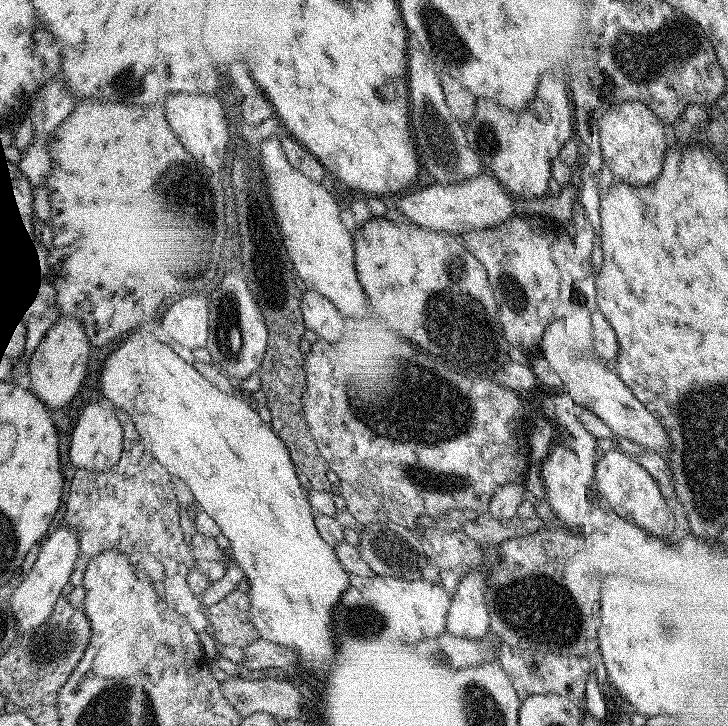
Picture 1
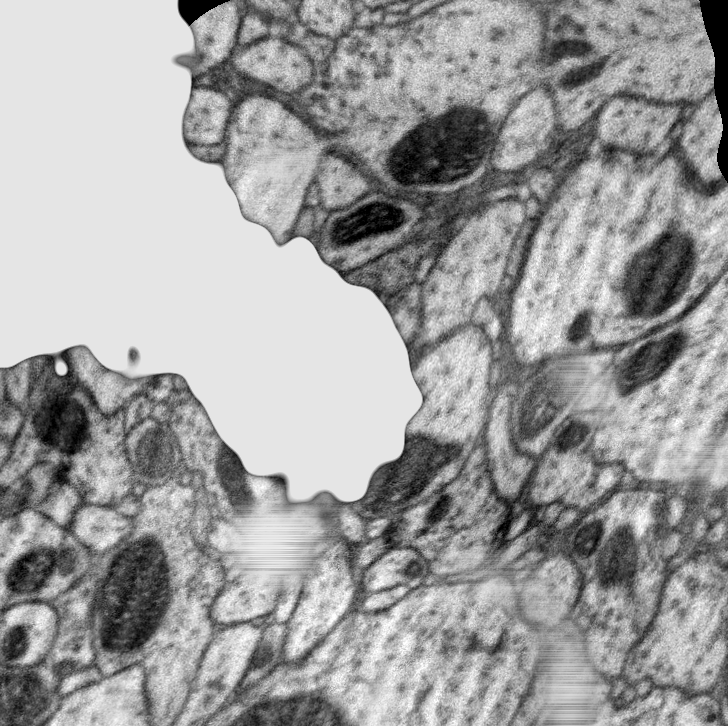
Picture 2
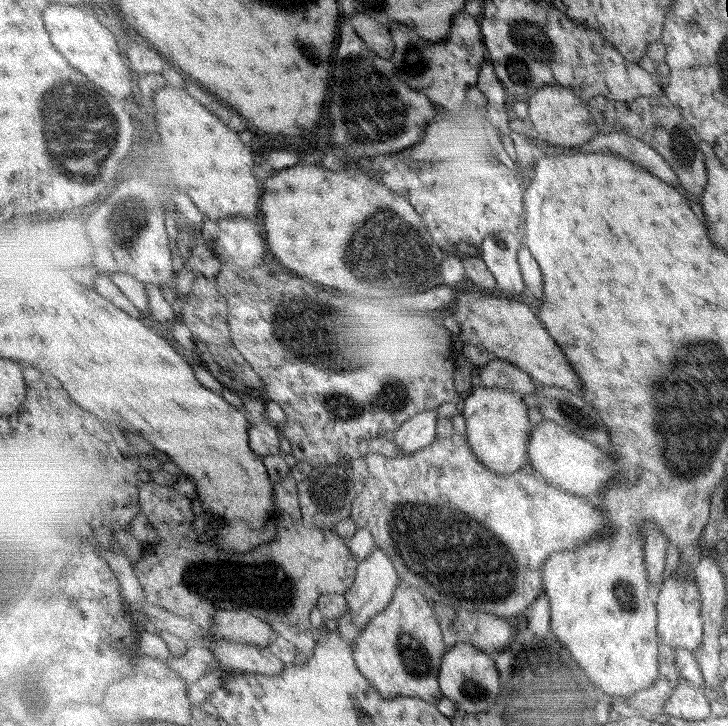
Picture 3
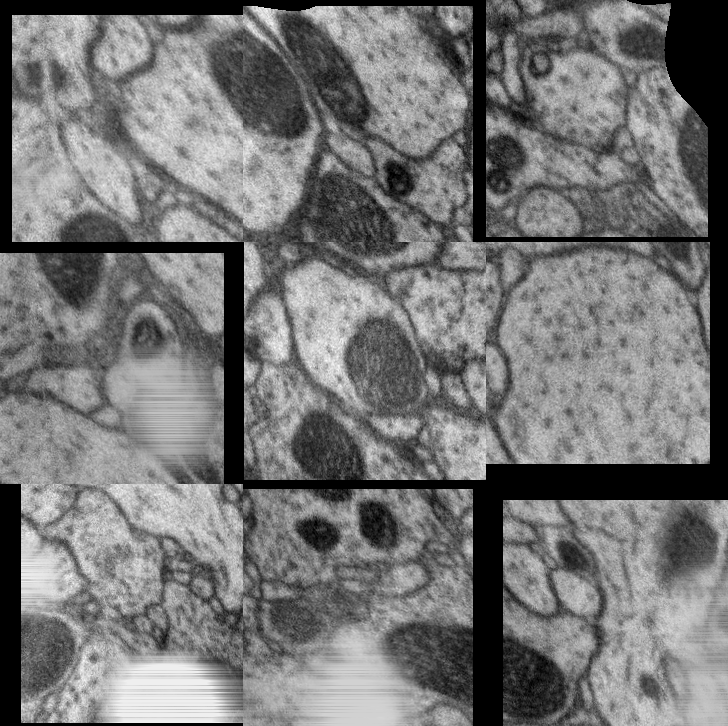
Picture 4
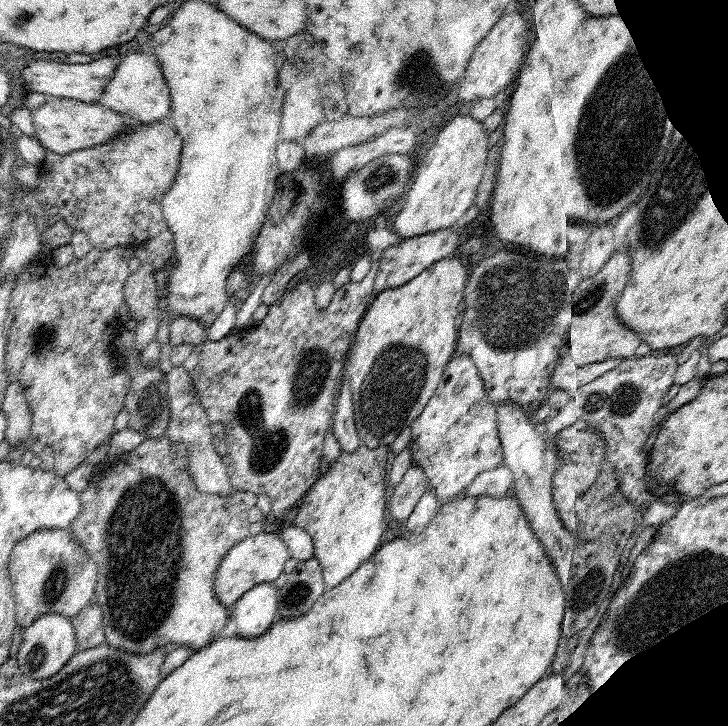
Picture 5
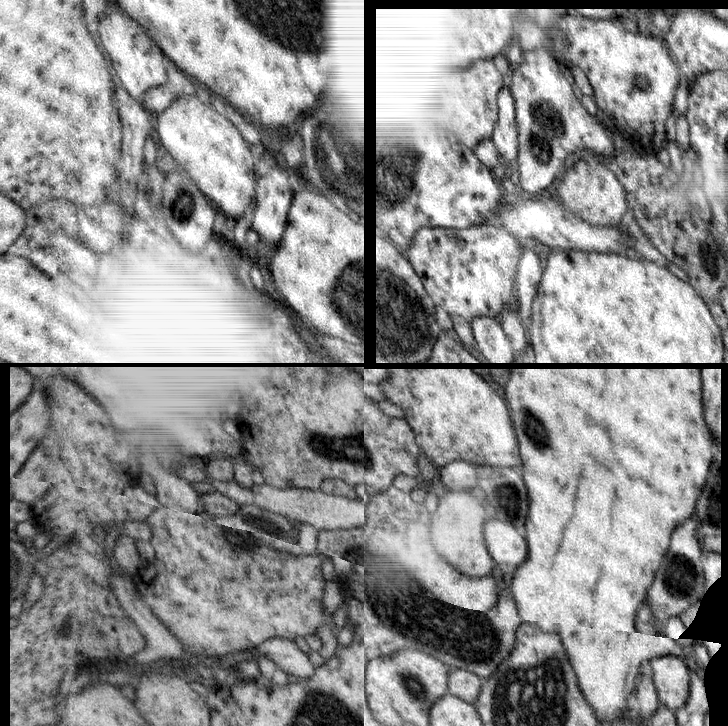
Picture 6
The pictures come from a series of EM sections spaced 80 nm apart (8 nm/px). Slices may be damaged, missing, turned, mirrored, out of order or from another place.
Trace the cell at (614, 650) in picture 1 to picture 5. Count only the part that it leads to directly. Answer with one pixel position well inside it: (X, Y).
(443, 636)

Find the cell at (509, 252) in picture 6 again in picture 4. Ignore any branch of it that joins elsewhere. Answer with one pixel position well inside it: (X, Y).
(467, 315)

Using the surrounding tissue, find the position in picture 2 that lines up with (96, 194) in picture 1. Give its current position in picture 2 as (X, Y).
(424, 58)

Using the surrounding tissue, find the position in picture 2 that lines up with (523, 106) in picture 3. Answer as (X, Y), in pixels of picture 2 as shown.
(555, 557)

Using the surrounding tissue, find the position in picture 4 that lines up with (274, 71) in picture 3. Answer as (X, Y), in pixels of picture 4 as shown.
(250, 178)

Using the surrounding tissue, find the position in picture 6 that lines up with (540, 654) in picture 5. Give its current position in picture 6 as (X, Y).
(697, 313)

